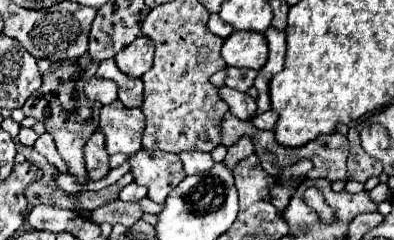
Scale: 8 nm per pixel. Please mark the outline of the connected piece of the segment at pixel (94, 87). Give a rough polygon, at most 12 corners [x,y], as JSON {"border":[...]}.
{"border":[[92,77],[84,93],[108,105],[118,99],[116,83]]}

